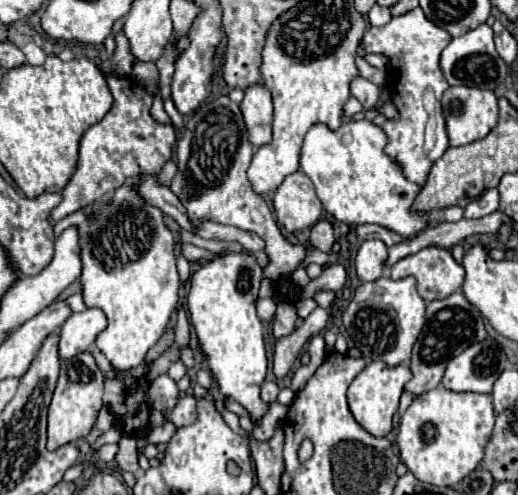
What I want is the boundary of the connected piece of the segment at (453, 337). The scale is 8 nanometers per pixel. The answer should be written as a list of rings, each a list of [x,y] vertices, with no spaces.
[[[456,292],[444,300],[428,302],[426,324],[424,324],[424,328],[414,344],[414,350],[412,350],[412,360],[410,360],[412,380],[404,386],[406,392],[420,396],[428,390],[434,390],[444,376],[446,364],[454,356],[464,352],[468,346],[472,346],[474,342],[480,342],[484,338],[486,338],[486,330],[484,330],[482,314],[460,292]]]

